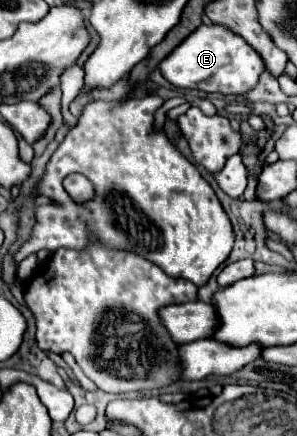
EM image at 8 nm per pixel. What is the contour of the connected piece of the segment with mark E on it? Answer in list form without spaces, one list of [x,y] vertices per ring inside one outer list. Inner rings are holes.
[[[201,24],[159,64],[159,70],[177,88],[243,96],[257,86],[261,74],[265,72],[265,62],[249,44],[245,44],[245,40],[241,40],[241,36],[227,26]]]

